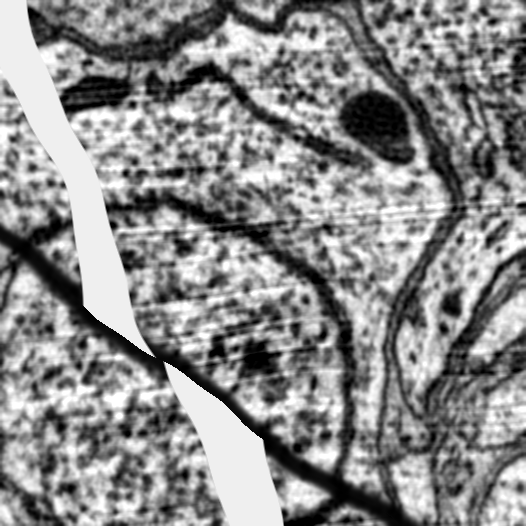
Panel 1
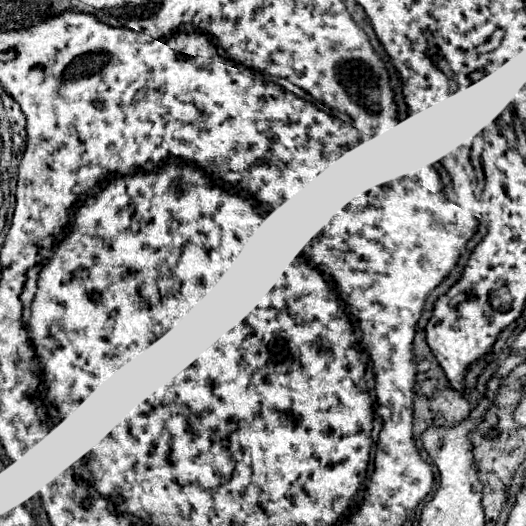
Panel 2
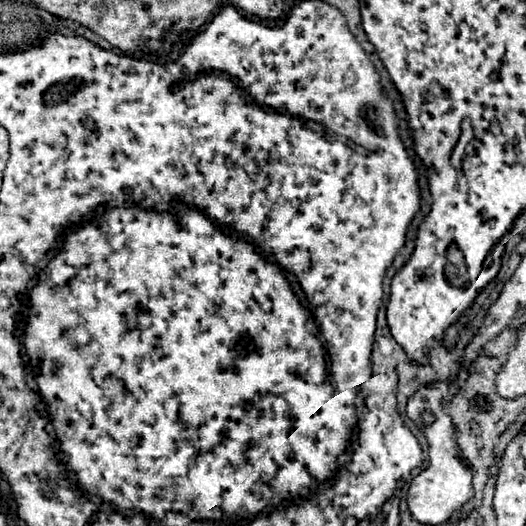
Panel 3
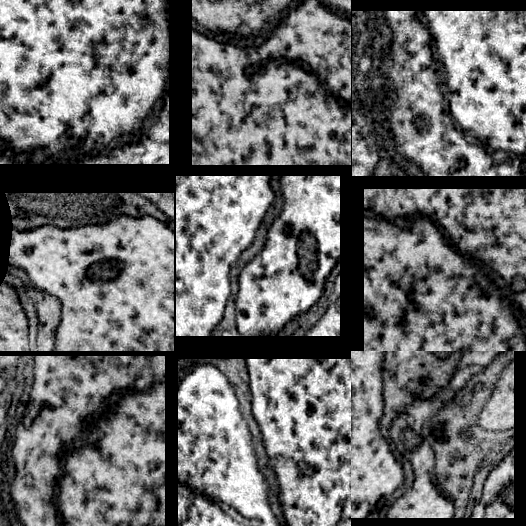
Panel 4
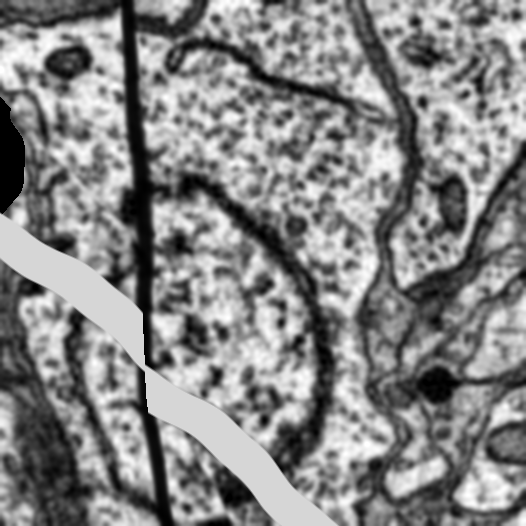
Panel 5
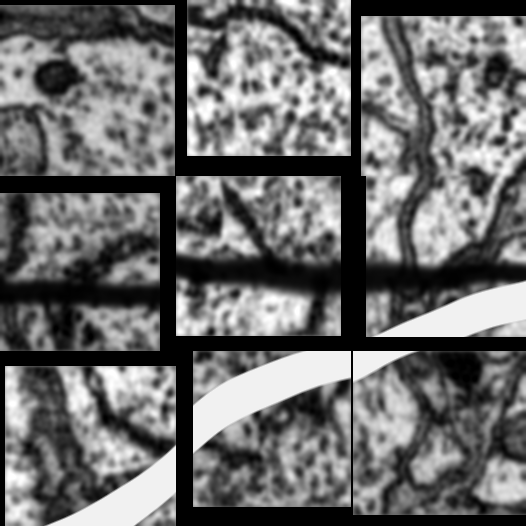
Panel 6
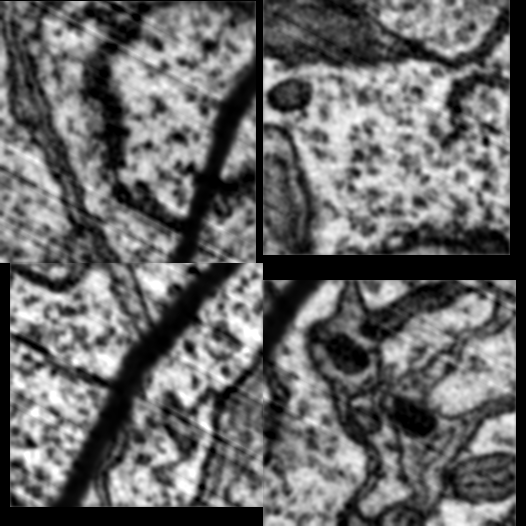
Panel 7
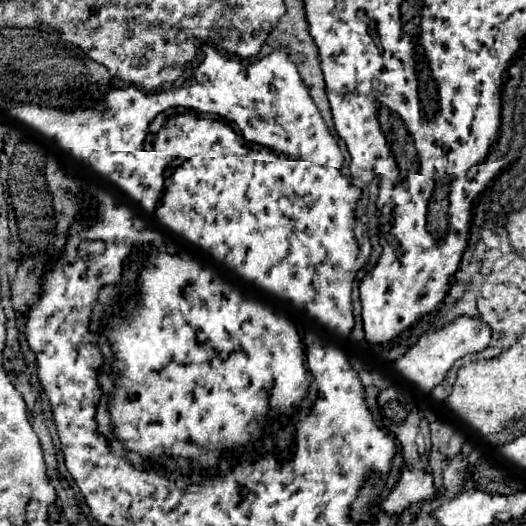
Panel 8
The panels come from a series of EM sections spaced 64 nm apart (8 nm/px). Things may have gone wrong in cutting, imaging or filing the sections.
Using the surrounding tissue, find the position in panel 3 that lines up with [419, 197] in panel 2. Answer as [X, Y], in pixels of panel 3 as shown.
[375, 178]

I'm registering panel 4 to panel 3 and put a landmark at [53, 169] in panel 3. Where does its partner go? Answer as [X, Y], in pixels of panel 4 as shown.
[101, 340]

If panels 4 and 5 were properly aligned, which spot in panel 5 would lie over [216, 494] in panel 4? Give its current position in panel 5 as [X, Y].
[337, 91]

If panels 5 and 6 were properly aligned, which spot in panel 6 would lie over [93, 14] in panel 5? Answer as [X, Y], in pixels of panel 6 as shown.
[88, 26]

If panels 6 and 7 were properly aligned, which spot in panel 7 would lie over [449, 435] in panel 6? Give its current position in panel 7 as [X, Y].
[404, 479]

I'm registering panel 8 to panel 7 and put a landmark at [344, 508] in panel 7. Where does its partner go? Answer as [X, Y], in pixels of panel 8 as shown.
[370, 509]

